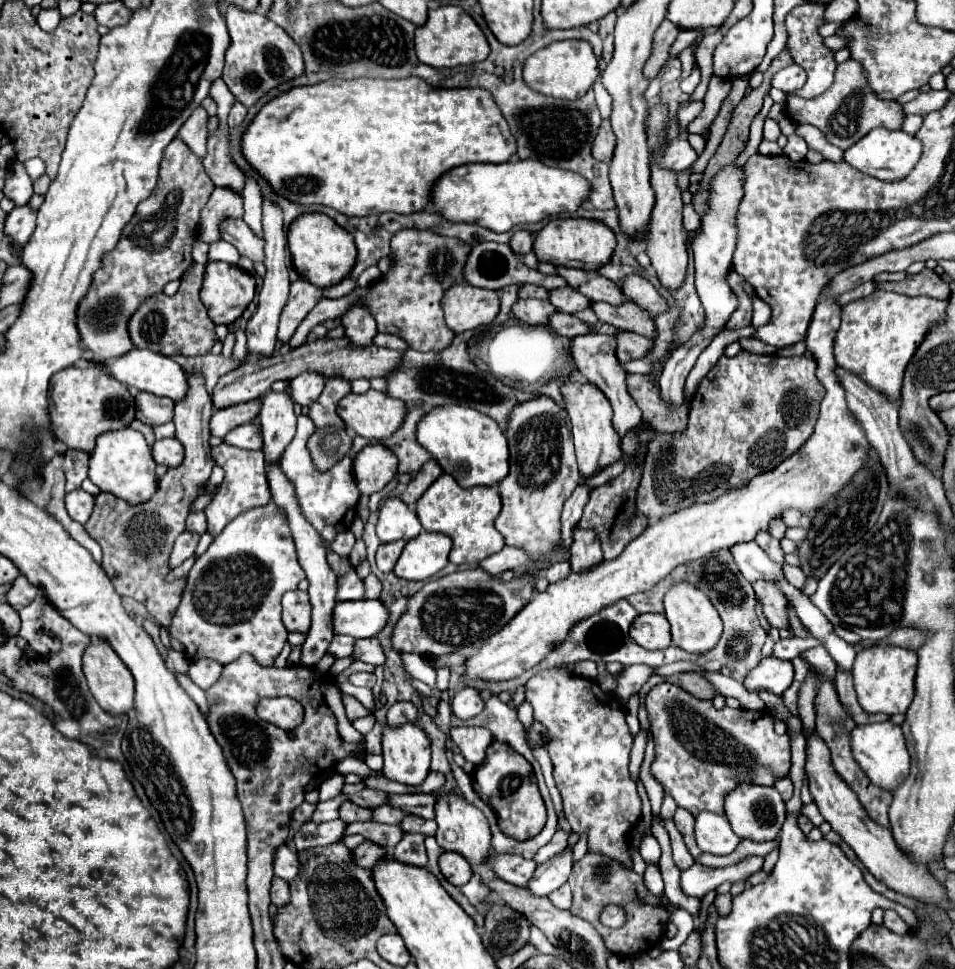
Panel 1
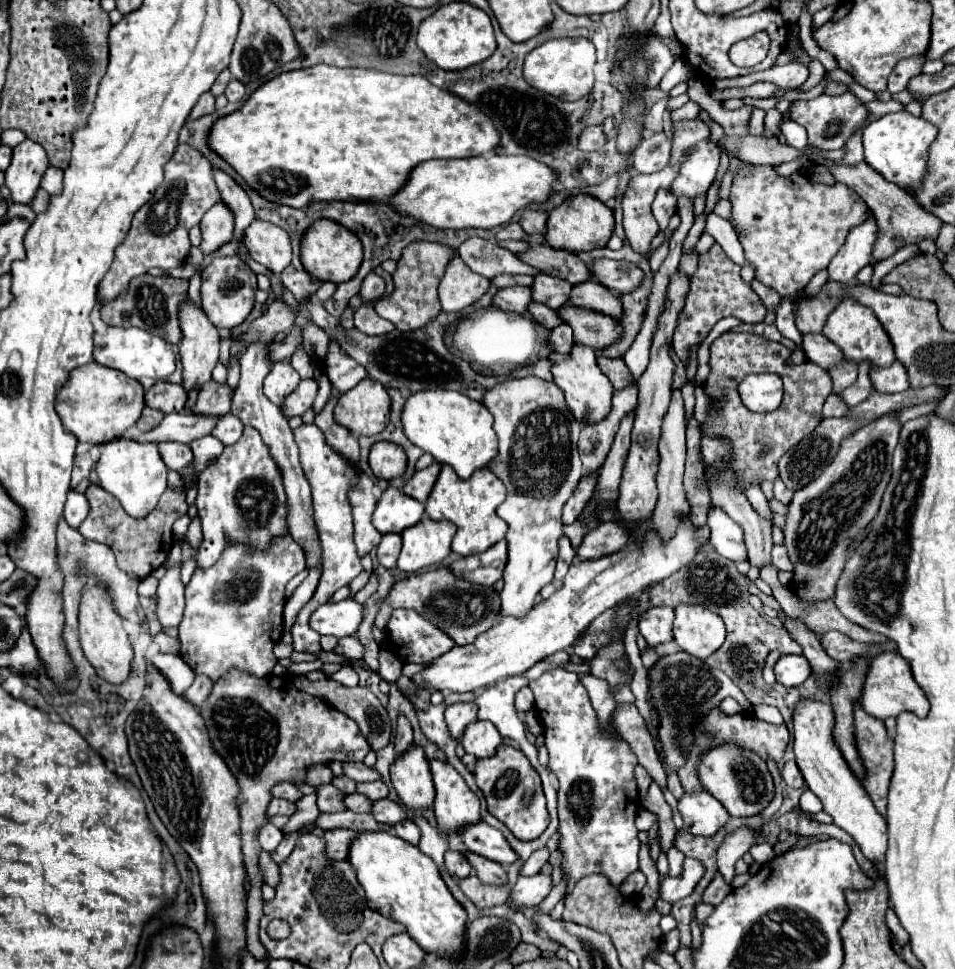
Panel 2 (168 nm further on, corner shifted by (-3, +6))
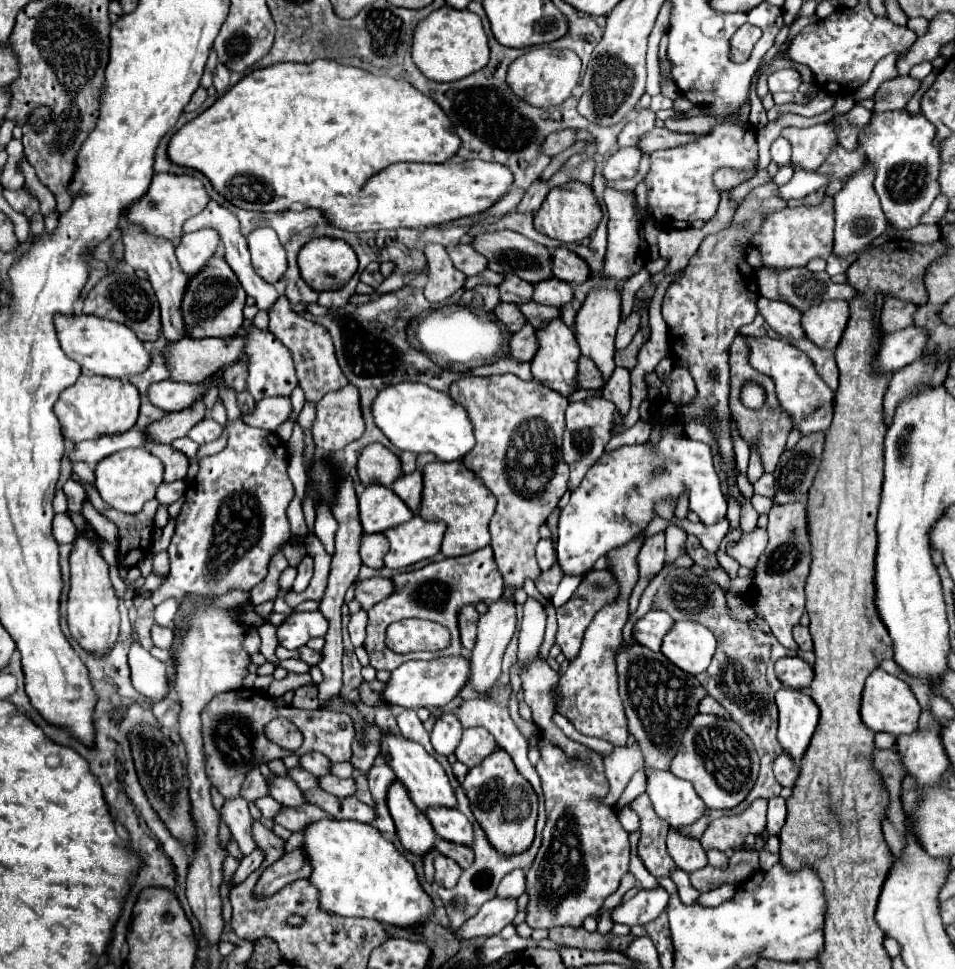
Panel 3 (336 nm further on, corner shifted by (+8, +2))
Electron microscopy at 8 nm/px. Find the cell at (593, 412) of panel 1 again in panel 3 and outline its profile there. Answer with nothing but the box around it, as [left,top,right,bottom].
[532,320,580,398]

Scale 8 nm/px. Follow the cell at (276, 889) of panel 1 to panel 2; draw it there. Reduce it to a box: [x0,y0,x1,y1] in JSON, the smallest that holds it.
[259,850,279,888]

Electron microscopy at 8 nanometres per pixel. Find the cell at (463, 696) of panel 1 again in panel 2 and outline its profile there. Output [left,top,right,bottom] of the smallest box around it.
[445,702,477,742]

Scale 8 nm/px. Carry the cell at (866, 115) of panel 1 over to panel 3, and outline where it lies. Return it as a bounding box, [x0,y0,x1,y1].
[782,120,838,170]

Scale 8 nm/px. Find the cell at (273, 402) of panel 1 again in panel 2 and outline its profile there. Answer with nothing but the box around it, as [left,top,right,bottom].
[263,360,301,406]

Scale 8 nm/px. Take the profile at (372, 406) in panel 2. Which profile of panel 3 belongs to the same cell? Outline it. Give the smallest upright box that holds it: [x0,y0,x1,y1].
[312,384,364,452]

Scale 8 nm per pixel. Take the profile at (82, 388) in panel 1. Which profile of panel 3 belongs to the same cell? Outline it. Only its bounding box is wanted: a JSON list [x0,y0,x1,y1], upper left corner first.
[54,374,140,444]

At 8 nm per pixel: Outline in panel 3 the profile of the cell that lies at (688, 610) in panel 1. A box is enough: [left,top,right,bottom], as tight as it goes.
[662,620,716,674]

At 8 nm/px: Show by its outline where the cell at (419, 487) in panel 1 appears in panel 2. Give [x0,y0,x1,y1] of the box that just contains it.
[403,462,441,502]

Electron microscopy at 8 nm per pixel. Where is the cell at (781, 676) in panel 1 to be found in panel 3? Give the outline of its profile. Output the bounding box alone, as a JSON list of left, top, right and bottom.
[774,656,814,690]

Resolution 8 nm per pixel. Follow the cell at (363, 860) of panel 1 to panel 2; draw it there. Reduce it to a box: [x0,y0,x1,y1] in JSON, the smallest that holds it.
[323,828,355,860]

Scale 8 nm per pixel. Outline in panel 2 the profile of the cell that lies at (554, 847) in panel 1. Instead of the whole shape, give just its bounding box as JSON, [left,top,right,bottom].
[521,848,549,876]

